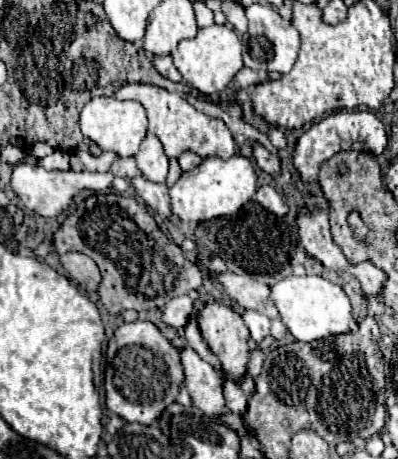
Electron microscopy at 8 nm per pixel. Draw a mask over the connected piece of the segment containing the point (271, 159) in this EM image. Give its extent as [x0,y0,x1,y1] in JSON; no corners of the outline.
[254,145,280,177]

